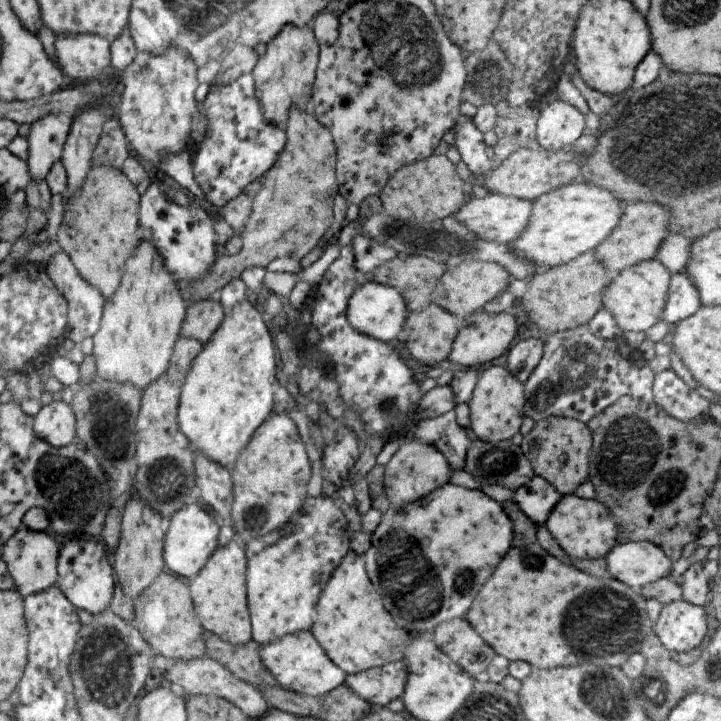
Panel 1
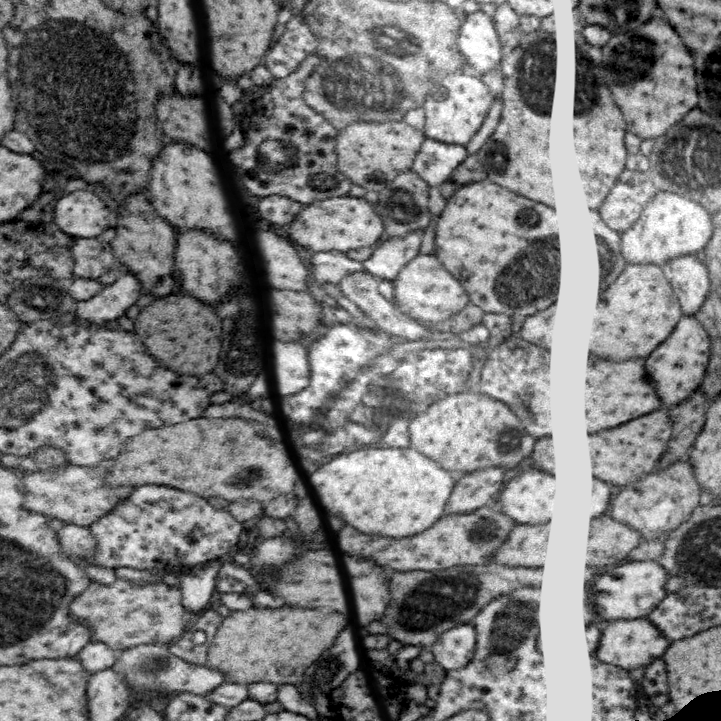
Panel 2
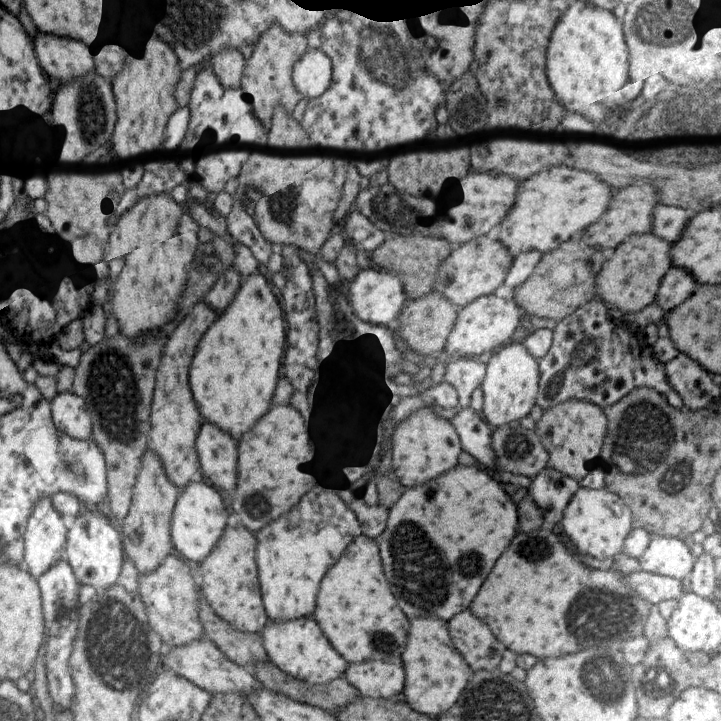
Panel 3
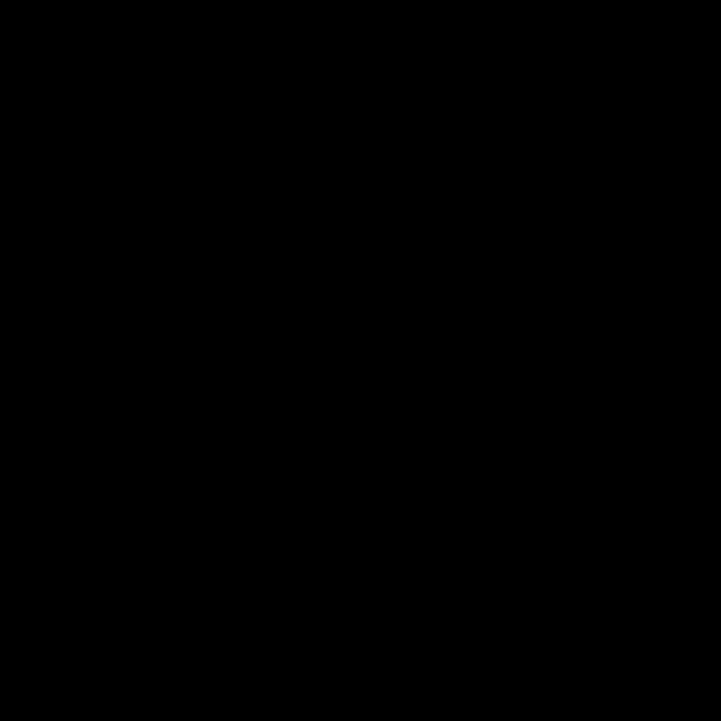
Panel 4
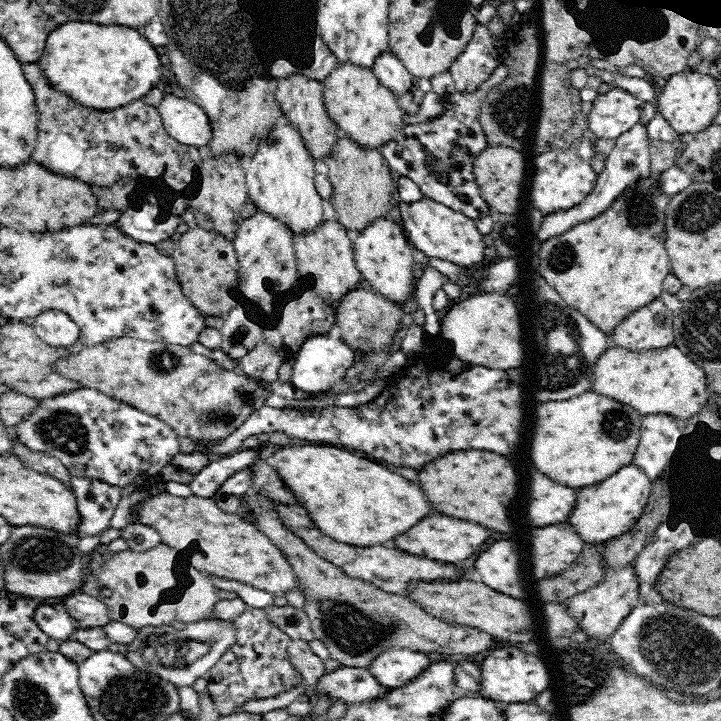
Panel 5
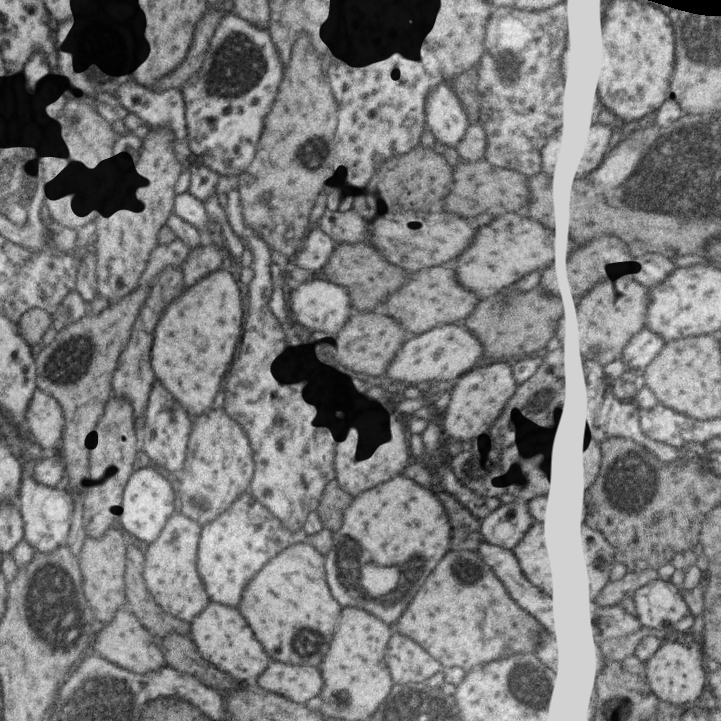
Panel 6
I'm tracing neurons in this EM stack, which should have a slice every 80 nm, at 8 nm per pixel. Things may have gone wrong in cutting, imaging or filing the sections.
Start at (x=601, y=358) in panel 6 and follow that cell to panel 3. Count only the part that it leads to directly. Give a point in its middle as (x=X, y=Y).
(x=629, y=282)

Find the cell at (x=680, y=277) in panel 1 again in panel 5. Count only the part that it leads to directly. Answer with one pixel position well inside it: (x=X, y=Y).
(x=388, y=68)

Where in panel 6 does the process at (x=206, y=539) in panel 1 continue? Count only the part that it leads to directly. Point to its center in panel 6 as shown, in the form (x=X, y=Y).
(x=148, y=501)

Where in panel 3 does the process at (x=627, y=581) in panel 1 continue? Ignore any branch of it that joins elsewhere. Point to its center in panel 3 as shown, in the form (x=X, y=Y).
(x=670, y=558)

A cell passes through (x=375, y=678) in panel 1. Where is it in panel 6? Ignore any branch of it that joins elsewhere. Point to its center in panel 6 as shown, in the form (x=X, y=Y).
(x=296, y=683)

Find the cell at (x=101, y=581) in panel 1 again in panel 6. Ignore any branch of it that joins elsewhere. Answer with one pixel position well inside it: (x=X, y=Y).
(x=46, y=513)

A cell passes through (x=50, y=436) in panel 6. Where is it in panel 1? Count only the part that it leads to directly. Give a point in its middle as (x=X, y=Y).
(x=55, y=424)

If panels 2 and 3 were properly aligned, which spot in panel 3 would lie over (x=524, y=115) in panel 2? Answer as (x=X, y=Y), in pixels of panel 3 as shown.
(x=577, y=582)

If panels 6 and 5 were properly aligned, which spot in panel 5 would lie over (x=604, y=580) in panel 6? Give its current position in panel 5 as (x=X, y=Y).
(x=583, y=162)

